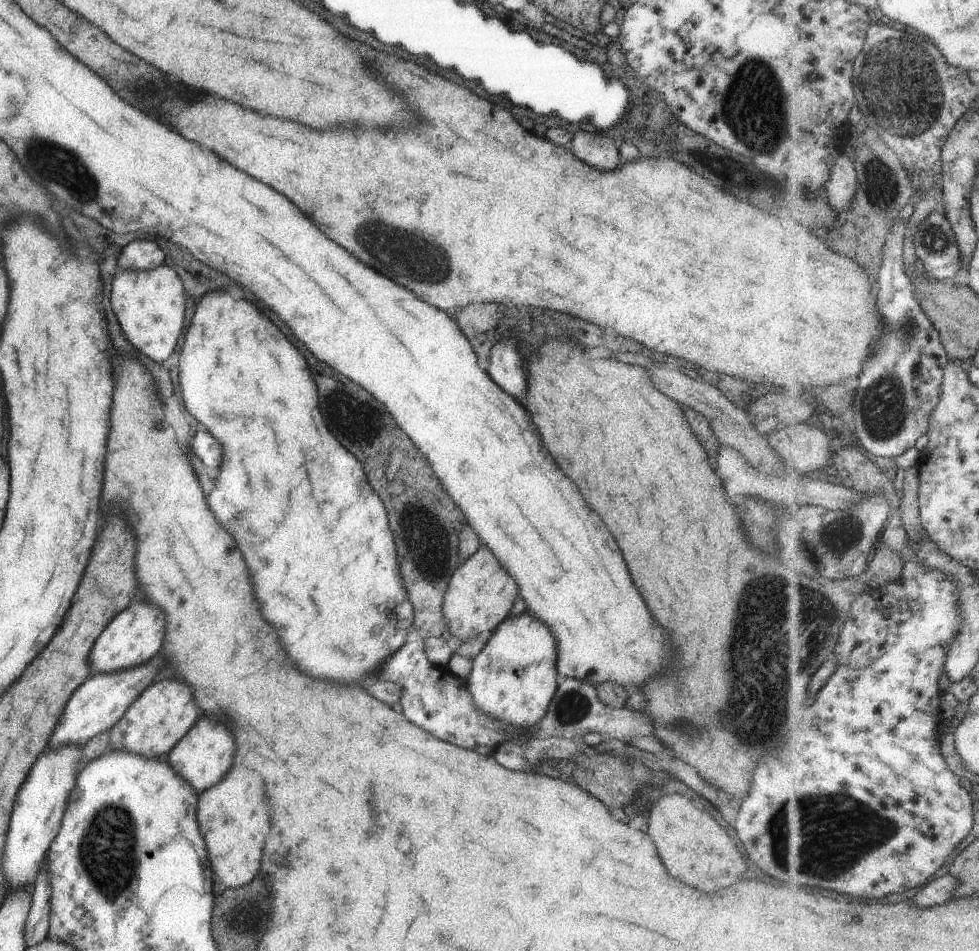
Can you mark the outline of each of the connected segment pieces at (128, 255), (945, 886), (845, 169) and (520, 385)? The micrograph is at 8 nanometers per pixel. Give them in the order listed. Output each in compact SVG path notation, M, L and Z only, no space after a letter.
M131 240L119 254L117 270L149 270L163 263L161 248L151 240Z
M951 874L941 878L933 878L924 884L911 898L913 905L921 908L934 907L948 903L952 900L952 894L956 889L958 880Z
M841 154L834 164L832 175L826 184L828 204L840 216L845 216L853 206L857 190L857 169L854 161Z
M503 338L493 348L490 348L488 358L483 363L491 380L517 400L523 398L523 390L525 390L525 380L523 380L519 356L521 354L515 348L515 340Z

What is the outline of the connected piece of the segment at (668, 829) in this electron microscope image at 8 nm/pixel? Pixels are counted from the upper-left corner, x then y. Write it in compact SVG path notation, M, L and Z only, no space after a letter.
M661 796L649 812L647 826L647 834L655 842L659 858L667 872L677 880L689 884L691 888L711 894L739 880L739 876L747 868L737 846L729 840L725 830L721 830L707 812L693 808L691 802L683 796Z

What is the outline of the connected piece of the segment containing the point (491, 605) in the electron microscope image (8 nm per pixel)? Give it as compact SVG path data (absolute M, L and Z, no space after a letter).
M480 545L449 577L442 602L442 613L448 628L446 637L454 646L483 630L493 630L510 614L517 595L515 581L504 571L493 553L486 546Z

